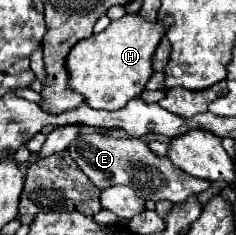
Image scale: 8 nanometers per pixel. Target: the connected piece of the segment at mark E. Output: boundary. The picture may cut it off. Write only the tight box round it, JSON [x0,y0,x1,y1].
[68,133,210,203]

